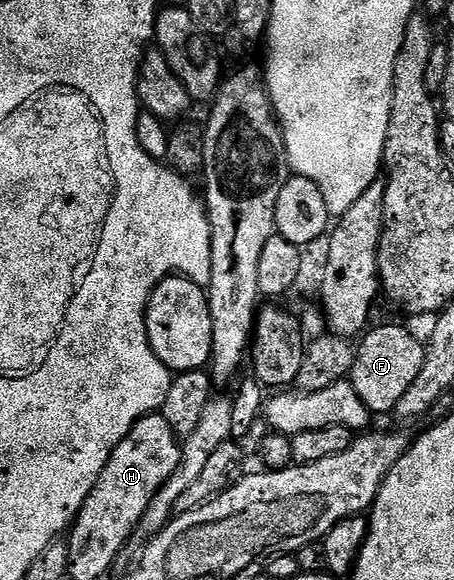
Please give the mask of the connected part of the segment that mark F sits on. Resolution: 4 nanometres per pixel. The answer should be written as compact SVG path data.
M375 326L359 339L350 380L354 384L354 390L358 392L358 396L362 396L362 402L373 415L391 415L398 400L402 400L402 396L410 392L410 384L418 380L426 346L404 326Z

